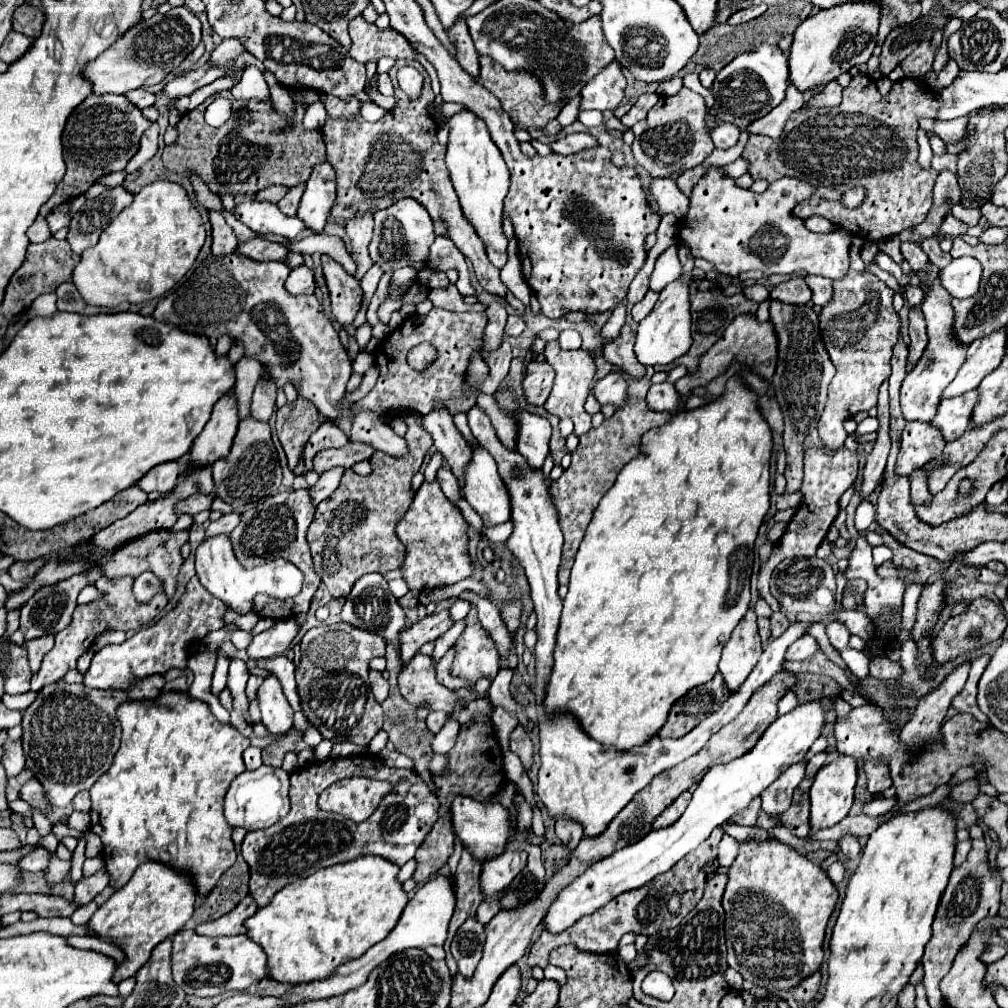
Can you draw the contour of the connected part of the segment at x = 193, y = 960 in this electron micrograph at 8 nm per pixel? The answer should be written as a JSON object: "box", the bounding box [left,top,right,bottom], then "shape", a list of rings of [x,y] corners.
{"box":[173,930,267,996],"shape":[[[181,930],[173,936],[173,978],[185,994],[217,996],[225,990],[245,990],[253,982],[267,978],[267,954],[249,936],[201,936],[195,930]]]}

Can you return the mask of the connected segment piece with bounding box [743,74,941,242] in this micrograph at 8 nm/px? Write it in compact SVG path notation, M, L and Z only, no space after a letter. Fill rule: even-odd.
M853 76L851 84L843 88L843 102L835 108L819 108L819 110L795 110L791 114L783 134L779 138L751 134L749 142L743 150L743 158L749 160L749 174L753 178L765 178L767 182L775 182L783 176L803 174L809 182L815 182L817 192L807 202L801 202L795 208L795 216L809 218L809 216L823 216L833 224L845 228L853 236L867 238L869 242L883 242L901 230L907 230L915 224L921 224L931 208L933 198L933 184L938 172L933 168L922 169L917 163L919 144L917 144L917 130L919 118L937 118L941 106L941 96L937 90L931 90L925 84L917 84L913 78L897 80L887 96L887 102L881 102L875 82L865 76ZM851 186L865 186L869 190L867 202L859 206L859 210L847 210L839 204L839 194L849 190Z

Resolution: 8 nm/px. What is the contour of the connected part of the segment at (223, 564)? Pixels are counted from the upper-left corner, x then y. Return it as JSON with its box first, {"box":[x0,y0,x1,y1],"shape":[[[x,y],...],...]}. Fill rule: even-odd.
{"box":[195,534,303,614],"shape":[[[217,534],[213,538],[205,538],[197,552],[195,552],[195,568],[199,582],[219,600],[223,600],[231,610],[239,614],[251,612],[251,600],[255,594],[263,592],[269,596],[293,597],[299,594],[303,586],[303,574],[299,568],[295,568],[285,558],[270,560],[252,569],[245,569],[233,554],[233,544],[229,534]]]}

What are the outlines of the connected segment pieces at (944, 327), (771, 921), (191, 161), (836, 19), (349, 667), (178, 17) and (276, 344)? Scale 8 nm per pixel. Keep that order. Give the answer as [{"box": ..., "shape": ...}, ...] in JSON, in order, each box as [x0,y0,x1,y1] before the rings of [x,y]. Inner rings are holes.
[{"box":[901,276,969,422],"shape":[[[935,276],[935,280],[929,284],[929,292],[925,296],[925,302],[921,306],[927,322],[927,334],[929,344],[917,362],[917,366],[905,376],[901,386],[901,410],[905,420],[923,420],[931,422],[937,414],[941,394],[947,388],[947,384],[957,376],[959,368],[965,362],[969,344],[963,344],[955,334],[955,310],[951,306],[951,294],[941,286],[941,278]]]},{"box":[723,842,839,990],"shape":[[[745,842],[741,844],[739,856],[729,868],[729,882],[723,896],[725,908],[725,936],[729,966],[743,974],[747,982],[765,988],[791,990],[797,988],[805,978],[815,974],[823,962],[823,942],[827,922],[837,906],[839,892],[829,876],[819,868],[819,864],[807,860],[797,850],[783,842]]]},{"box":[163,92,325,198],"shape":[[[219,92],[215,96],[209,96],[201,106],[197,106],[195,110],[187,112],[181,116],[179,124],[177,124],[177,130],[179,130],[179,136],[173,144],[167,144],[165,150],[163,150],[163,164],[169,172],[175,172],[183,178],[191,178],[193,174],[199,176],[207,186],[209,190],[223,198],[223,196],[239,196],[241,192],[259,192],[271,184],[285,184],[285,186],[295,186],[295,184],[301,184],[309,178],[313,166],[321,160],[325,160],[325,142],[321,138],[321,132],[317,130],[305,130],[301,120],[303,120],[303,112],[305,112],[305,106],[303,104],[297,104],[297,114],[295,114],[295,120],[293,124],[285,122],[283,128],[281,128],[281,118],[275,110],[273,110],[273,104],[271,100],[267,102],[261,102],[261,100],[235,100],[231,98],[231,104],[233,104],[233,112],[231,112],[231,118],[221,126],[221,128],[211,128],[203,114],[205,114],[205,108],[219,96],[225,96],[225,98],[231,98],[229,92]]]},{"box":[789,2,881,92],"shape":[[[847,2],[811,14],[795,30],[795,40],[789,54],[789,82],[805,92],[815,88],[819,82],[827,84],[853,66],[867,62],[875,48],[879,20],[881,8],[875,2]],[[821,38],[837,38],[837,42],[823,42],[821,54]]]},{"box":[295,622,385,746],"shape":[[[339,622],[305,632],[301,640],[301,660],[295,670],[297,692],[301,696],[303,714],[323,738],[333,742],[347,738],[355,744],[367,746],[383,728],[383,708],[375,702],[369,688],[369,660],[375,656],[385,656],[383,638],[351,624]]]},{"box":[87,6,201,94],"shape":[[[185,6],[171,8],[167,14],[155,14],[131,28],[111,50],[105,50],[95,62],[87,64],[87,78],[95,86],[95,94],[125,94],[127,90],[159,84],[167,74],[177,68],[187,54],[199,44],[201,20]]]},{"box":[153,252,351,420],"shape":[[[237,252],[227,256],[207,256],[185,282],[181,282],[171,294],[159,300],[153,318],[165,320],[183,332],[203,334],[211,342],[221,336],[243,342],[245,356],[261,362],[277,388],[283,388],[287,382],[291,382],[295,388],[299,388],[299,394],[303,398],[311,400],[317,406],[321,414],[325,414],[329,420],[335,420],[341,414],[337,406],[343,400],[345,386],[351,378],[351,362],[339,340],[337,330],[321,312],[321,302],[317,298],[293,296],[285,290],[285,280],[289,272],[291,268],[285,262],[255,262]]]}]

